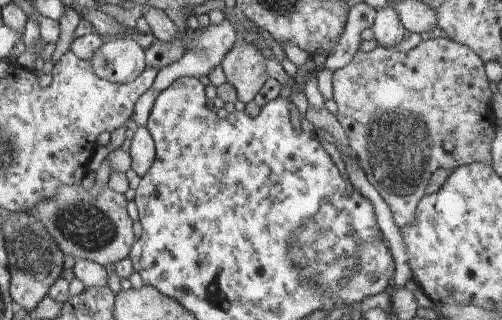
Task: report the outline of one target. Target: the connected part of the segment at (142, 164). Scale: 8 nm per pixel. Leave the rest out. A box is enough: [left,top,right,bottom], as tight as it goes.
[129,125,155,177]

